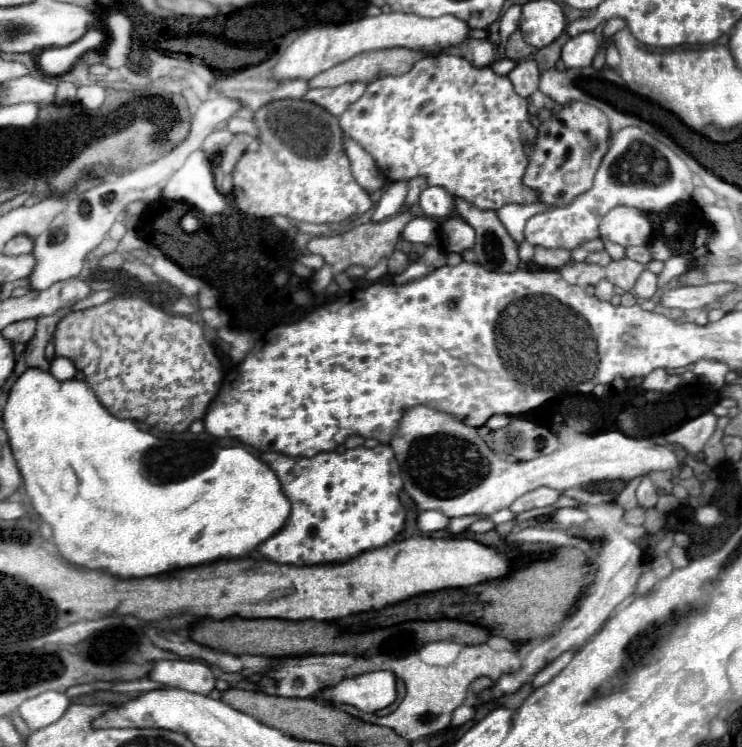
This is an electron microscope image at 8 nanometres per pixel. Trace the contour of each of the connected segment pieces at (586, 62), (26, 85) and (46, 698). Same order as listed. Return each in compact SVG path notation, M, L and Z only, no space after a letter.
M586 31L576 37L572 37L564 47L562 47L562 61L568 69L572 67L590 67L594 55L598 53L598 43L594 33Z
M20 77L4 83L6 89L2 93L2 105L14 103L34 103L38 107L46 107L54 103L54 85L48 85L46 79L40 77Z
M46 691L32 699L26 699L20 705L18 713L24 719L24 723L28 725L28 729L36 731L36 729L56 723L64 715L68 705L70 705L70 699L64 693Z

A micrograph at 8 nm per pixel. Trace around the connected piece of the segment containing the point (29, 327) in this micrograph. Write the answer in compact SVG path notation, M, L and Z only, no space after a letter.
M26 319L26 321L16 321L2 329L2 335L14 343L28 343L36 335L36 321Z

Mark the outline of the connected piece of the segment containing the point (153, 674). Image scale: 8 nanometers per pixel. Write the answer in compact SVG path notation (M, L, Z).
M190 659L156 661L148 677L168 687L178 687L204 695L208 695L214 689L214 681L216 681L206 663L190 661Z

